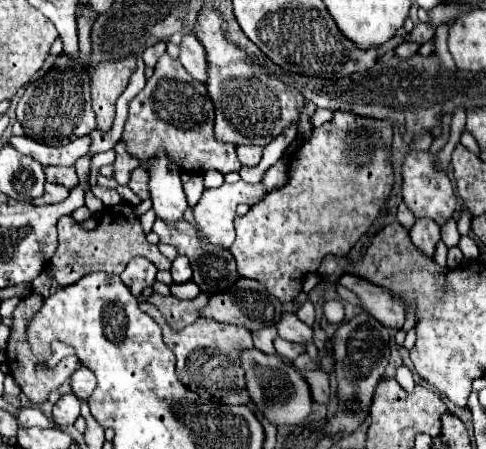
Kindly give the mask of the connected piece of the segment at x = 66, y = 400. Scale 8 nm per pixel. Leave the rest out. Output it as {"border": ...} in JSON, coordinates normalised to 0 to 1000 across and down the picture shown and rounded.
{"border":[[[132,880],[119,889],[119,898],[107,906],[107,942],[115,947],[152,947],[152,938],[165,929],[165,893],[156,880]]]}

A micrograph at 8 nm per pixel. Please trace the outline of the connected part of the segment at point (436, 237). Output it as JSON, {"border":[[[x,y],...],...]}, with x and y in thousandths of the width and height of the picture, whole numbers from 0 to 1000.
{"border":[[[860,488],[856,501],[844,510],[844,532],[852,550],[868,559],[868,568],[877,568],[881,577],[893,577],[897,546],[905,537],[905,506],[885,488]]]}

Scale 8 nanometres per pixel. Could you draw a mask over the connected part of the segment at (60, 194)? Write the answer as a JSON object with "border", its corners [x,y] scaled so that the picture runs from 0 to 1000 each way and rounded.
{"border":[[[95,408],[91,412],[91,434],[70,443],[66,452],[70,457],[99,457],[99,452],[128,452],[136,439],[140,439],[140,421],[136,416],[123,416],[123,412],[111,412],[111,408]]]}

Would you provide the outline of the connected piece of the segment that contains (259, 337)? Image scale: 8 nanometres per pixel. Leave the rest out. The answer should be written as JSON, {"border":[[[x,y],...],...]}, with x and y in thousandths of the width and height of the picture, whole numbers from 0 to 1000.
{"border":[[[539,728],[531,737],[519,737],[519,755],[523,755],[523,773],[539,786],[568,786],[560,759],[568,751],[568,728]]]}

